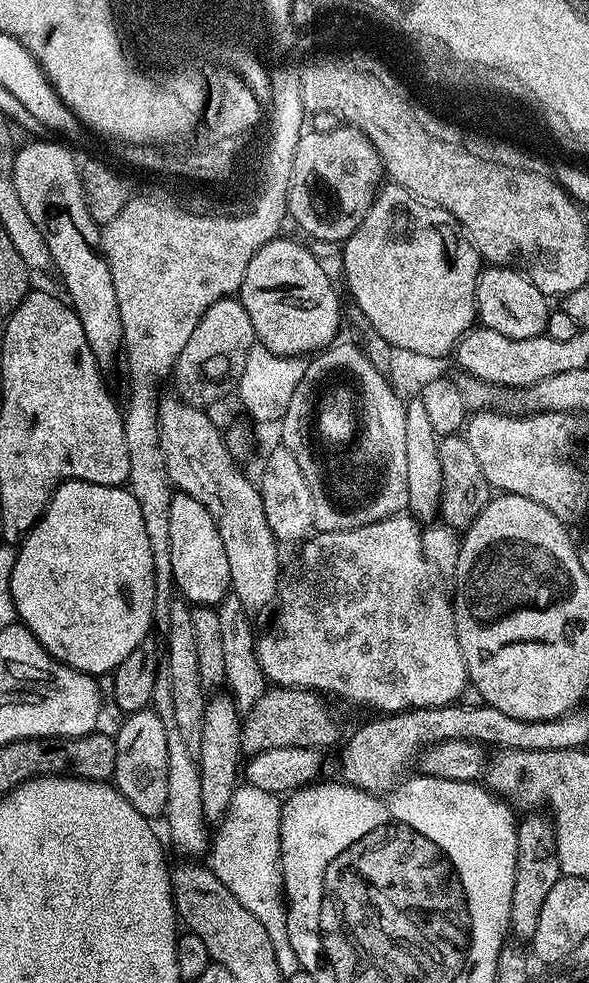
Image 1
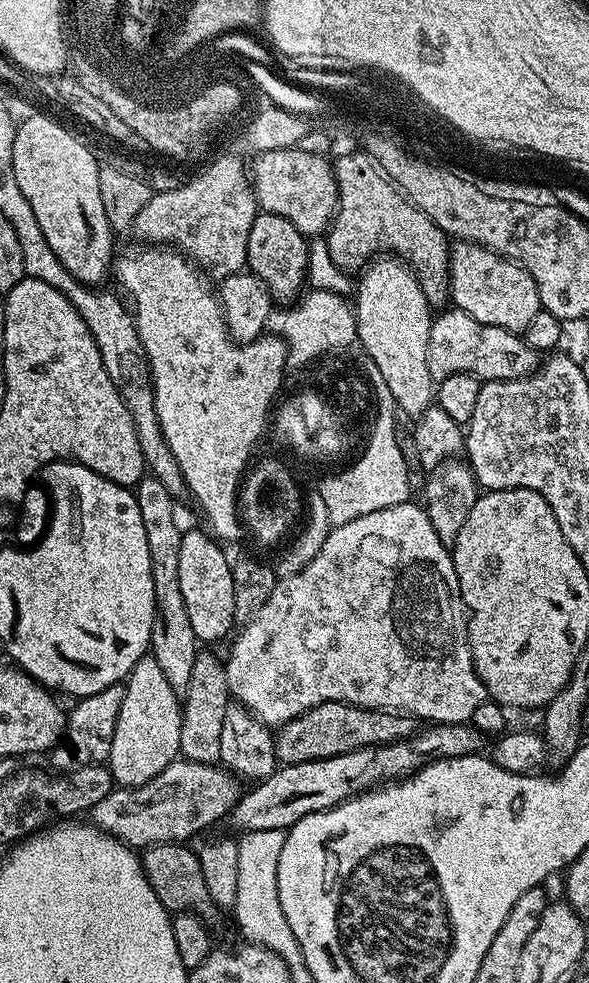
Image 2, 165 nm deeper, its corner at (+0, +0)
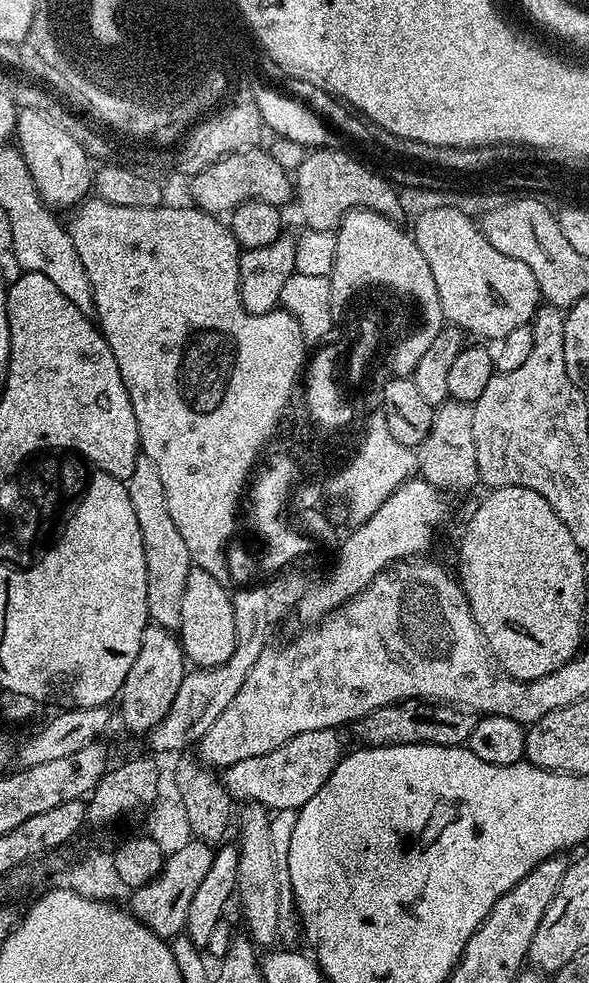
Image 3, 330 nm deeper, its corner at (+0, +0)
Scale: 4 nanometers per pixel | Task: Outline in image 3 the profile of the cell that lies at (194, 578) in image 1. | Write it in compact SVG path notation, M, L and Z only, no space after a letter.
M194 566L186 578L186 595L182 598L182 622L178 635L185 657L191 663L193 660L196 668L222 666L222 662L234 654L236 627L229 589L220 584L214 574L208 574L202 568Z

